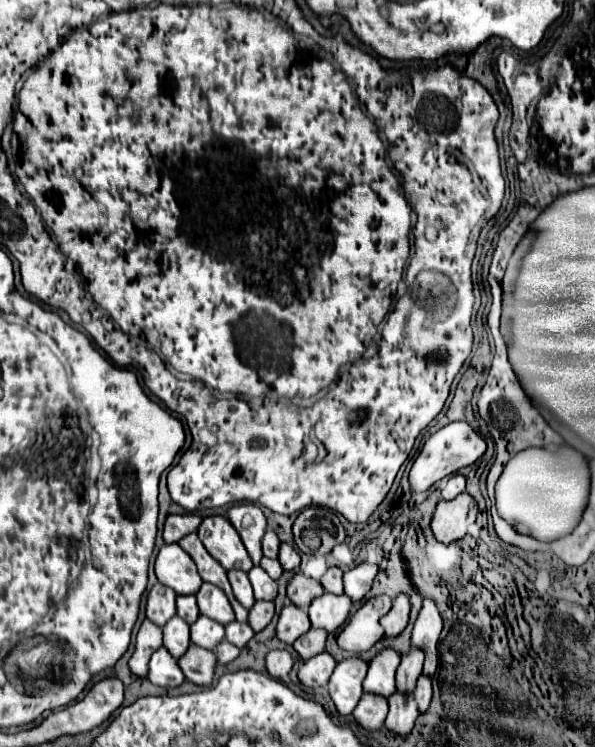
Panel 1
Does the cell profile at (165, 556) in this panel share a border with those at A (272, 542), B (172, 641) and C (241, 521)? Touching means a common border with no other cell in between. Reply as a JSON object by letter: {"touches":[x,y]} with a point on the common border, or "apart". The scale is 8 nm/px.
{"A":"apart","B":"apart","C":"apart"}

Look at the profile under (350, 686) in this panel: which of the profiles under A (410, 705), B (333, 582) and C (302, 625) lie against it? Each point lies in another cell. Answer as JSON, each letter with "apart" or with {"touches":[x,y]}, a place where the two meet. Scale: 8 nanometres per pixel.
{"A":"apart","B":"apart","C":"apart"}

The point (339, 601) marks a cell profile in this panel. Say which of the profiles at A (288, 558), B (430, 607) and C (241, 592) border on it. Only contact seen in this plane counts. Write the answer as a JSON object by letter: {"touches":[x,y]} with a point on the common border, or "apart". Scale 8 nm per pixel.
{"A":"apart","B":"apart","C":"apart"}

